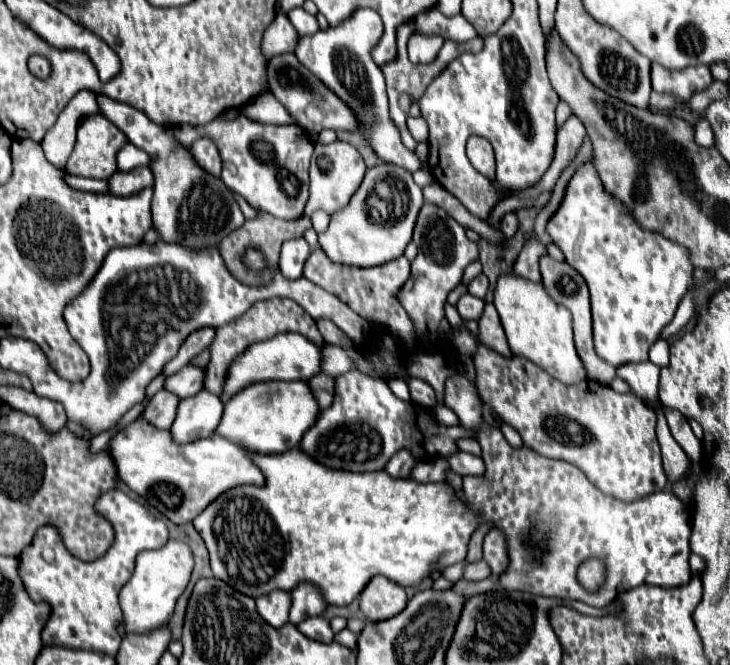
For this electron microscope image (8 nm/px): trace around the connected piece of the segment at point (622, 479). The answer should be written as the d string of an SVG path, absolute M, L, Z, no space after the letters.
M477 345L473 359L481 399L493 407L503 423L519 431L527 447L535 449L539 455L563 459L577 465L595 487L621 501L635 501L649 493L665 489L667 479L663 479L661 451L655 439L655 413L639 397L633 393L615 393L607 385L595 383L591 379L585 379L577 385L563 385L557 379L551 379L551 375L547 375L529 359L517 355L505 359L485 345Z

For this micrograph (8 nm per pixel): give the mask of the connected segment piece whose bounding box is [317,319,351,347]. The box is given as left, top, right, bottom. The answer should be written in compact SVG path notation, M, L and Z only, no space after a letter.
M317 321L317 327L325 339L325 343L333 343L333 345L343 345L343 347L351 347L351 341L347 339L347 335L343 335L339 331L339 327L335 327L331 321Z

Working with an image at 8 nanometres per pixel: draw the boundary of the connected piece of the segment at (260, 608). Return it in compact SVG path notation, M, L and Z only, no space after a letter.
M271 591L271 595L265 595L263 599L257 599L257 613L265 623L279 629L287 623L287 611L291 607L291 595L285 591Z

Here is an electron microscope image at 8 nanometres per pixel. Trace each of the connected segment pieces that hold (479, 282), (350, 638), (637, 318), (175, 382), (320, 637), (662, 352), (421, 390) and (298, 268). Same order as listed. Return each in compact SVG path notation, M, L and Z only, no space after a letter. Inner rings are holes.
M479 275L479 277L475 277L471 283L469 283L469 287L467 287L467 291L471 293L471 295L475 295L475 297L485 297L485 293L487 293L487 287L489 287L489 281L487 281L487 277L485 275Z
M349 629L339 631L339 633L335 635L335 641L341 643L341 645L345 645L345 647L349 647L349 649L355 649L355 647L357 647L357 635L351 633Z
M585 163L569 181L559 211L547 225L549 235L565 253L565 261L575 267L587 281L593 311L593 345L595 353L621 367L627 363L647 361L651 343L671 323L679 301L687 293L693 267L687 251L663 235L645 233L621 203L615 203L595 177L593 163Z
M187 365L181 371L177 371L175 375L167 377L165 389L175 391L175 395L185 399L185 397L191 397L203 389L203 379L205 379L205 369Z
M317 615L317 617L307 617L303 623L299 623L297 627L305 637L313 639L313 641L321 641L321 643L331 643L333 641L333 631L331 625L325 617Z
M661 339L659 343L655 343L653 347L651 347L651 351L649 351L649 361L651 363L655 363L655 365L663 365L663 363L667 363L667 361L661 361L661 359L667 359L669 357L669 345ZM657 359L657 361L655 361Z
M409 377L407 385L409 385L409 391L411 391L411 401L413 403L417 403L419 407L425 407L425 409L435 405L435 393L433 393L433 389L425 381Z
M303 237L289 239L287 243L283 243L281 259L279 259L279 269L283 277L299 279L303 275L303 263L309 255L311 255L311 249Z

